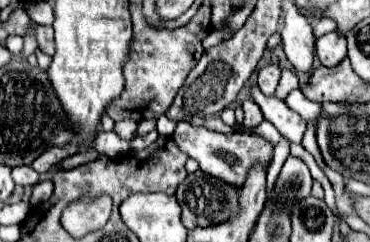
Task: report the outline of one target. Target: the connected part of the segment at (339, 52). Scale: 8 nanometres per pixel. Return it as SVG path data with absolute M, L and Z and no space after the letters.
M339 31L327 33L315 41L315 51L325 67L335 67L347 57L347 41Z

